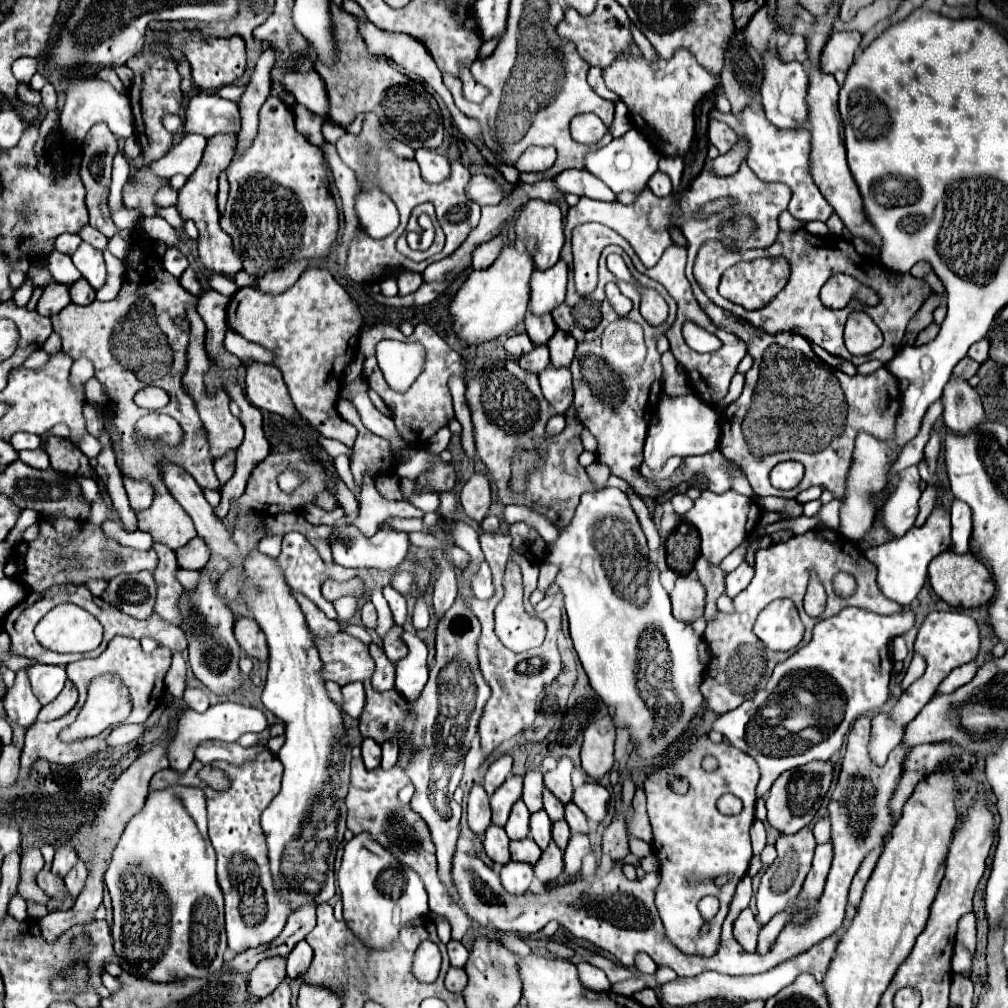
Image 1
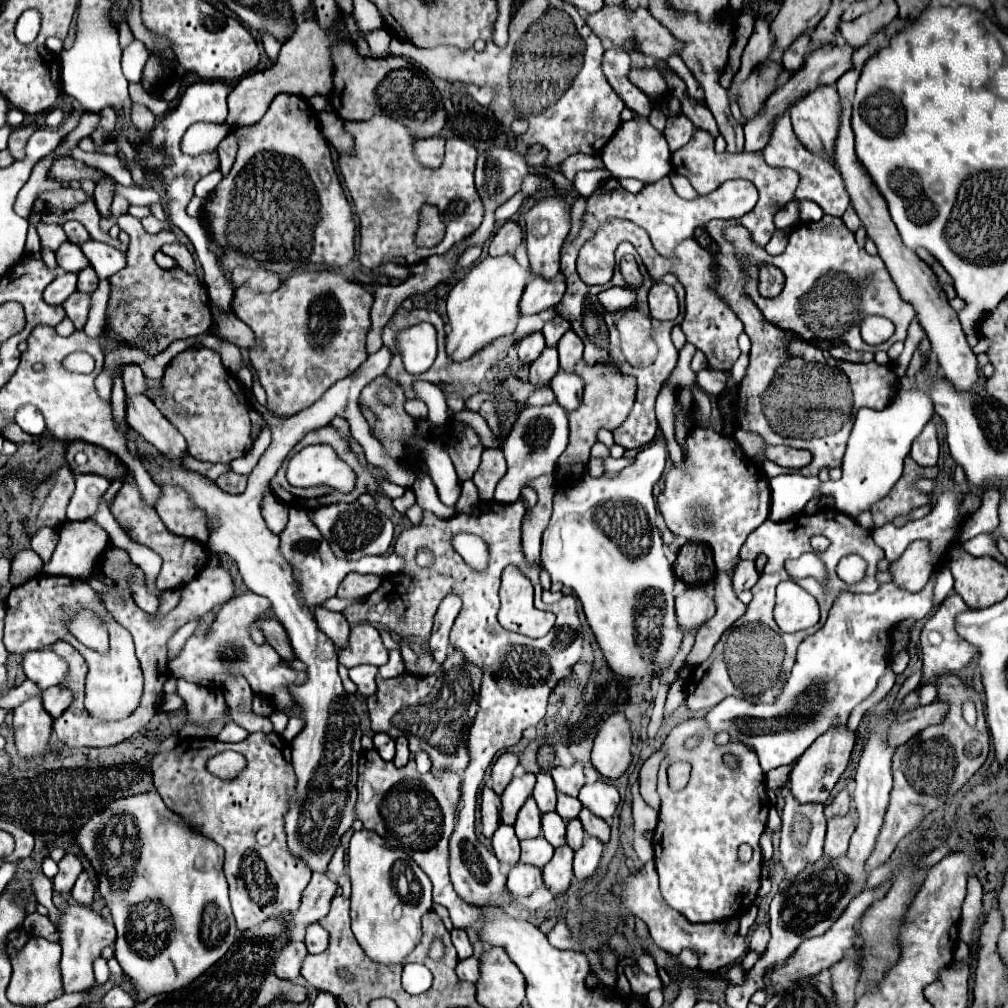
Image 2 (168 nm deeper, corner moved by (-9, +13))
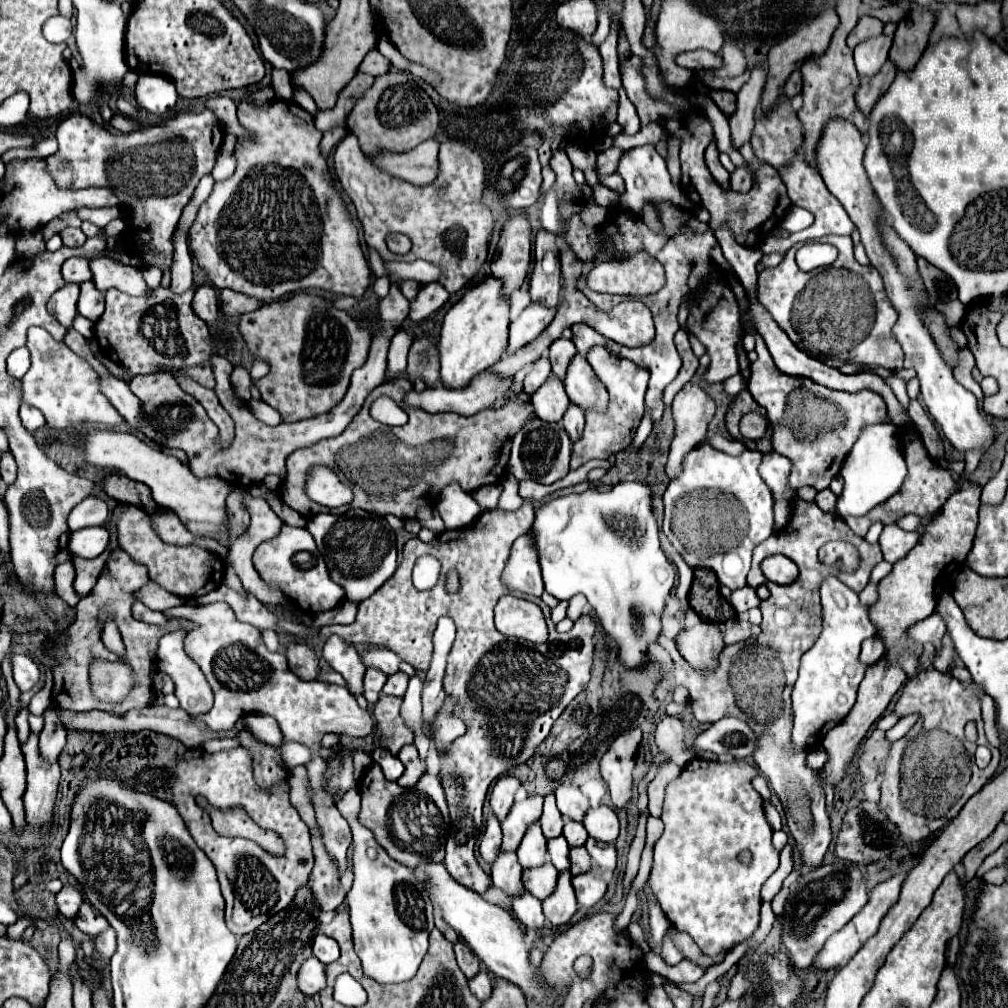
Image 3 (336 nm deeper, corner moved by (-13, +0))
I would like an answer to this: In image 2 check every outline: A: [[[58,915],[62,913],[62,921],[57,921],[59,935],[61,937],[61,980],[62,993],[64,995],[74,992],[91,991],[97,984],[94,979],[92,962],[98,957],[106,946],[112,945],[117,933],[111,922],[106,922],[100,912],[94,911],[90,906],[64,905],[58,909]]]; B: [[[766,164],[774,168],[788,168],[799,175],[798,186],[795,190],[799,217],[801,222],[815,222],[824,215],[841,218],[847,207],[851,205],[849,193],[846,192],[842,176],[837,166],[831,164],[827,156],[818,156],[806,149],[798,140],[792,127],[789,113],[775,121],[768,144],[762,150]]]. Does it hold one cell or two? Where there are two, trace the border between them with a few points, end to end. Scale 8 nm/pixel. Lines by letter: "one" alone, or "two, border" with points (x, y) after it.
A: one
B: two, border (797, 200), (812, 200), (825, 214)

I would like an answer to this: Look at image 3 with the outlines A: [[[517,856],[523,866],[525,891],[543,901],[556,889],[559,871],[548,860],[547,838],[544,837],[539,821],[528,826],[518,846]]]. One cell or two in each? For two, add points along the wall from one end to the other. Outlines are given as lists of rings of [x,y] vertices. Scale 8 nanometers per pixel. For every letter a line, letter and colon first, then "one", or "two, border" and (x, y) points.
A: two, border (547, 860), (539, 865), (523, 869)

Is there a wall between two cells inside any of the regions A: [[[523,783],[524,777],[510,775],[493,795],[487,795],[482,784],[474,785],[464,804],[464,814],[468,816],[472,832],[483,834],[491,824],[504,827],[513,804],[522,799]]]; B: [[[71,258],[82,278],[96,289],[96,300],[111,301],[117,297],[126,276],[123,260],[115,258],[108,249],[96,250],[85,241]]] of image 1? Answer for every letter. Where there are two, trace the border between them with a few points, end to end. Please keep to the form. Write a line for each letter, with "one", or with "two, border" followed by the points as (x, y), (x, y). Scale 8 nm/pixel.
A: two, border (490, 795), (489, 806), (492, 823)
B: two, border (103, 251), (102, 255), (106, 272), (105, 281), (96, 289)

